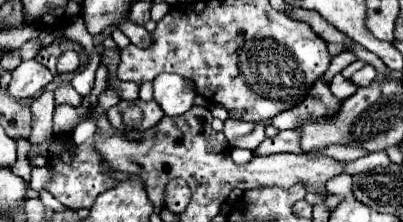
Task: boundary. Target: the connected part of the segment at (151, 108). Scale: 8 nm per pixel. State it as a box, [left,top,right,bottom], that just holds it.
[136,101,164,131]

